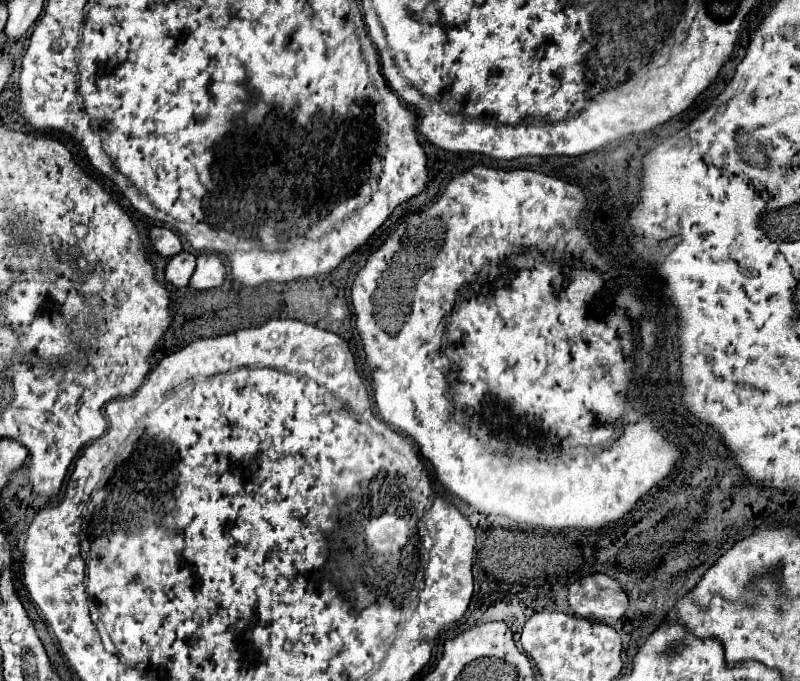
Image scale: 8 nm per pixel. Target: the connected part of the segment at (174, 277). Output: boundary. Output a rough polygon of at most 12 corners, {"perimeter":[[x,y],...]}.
{"perimeter":[[180,252],[166,266],[166,280],[188,286],[196,256]]}

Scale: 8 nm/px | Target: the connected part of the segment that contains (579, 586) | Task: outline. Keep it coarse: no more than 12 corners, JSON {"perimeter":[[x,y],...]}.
{"perimeter":[[606,574],[574,582],[576,616],[614,624],[628,594]]}

